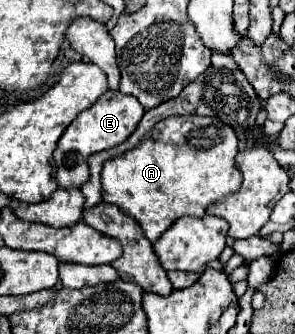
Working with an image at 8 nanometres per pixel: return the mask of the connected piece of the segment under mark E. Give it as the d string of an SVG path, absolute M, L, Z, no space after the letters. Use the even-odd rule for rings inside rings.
M105 92L91 108L83 110L65 130L61 140L57 142L57 148L53 152L55 160L55 178L59 188L81 188L89 180L89 164L87 158L91 154L109 150L121 142L125 142L137 128L139 120L143 118L145 110L135 102L135 98L123 94L123 92Z

